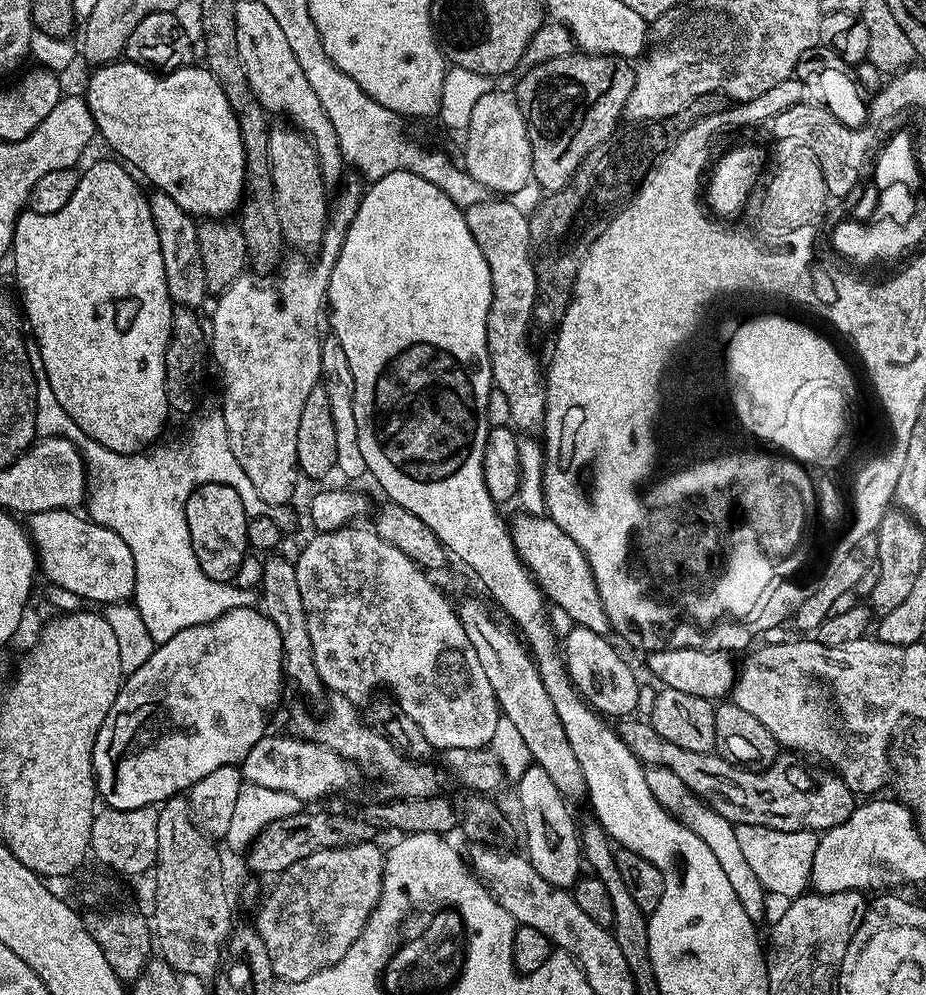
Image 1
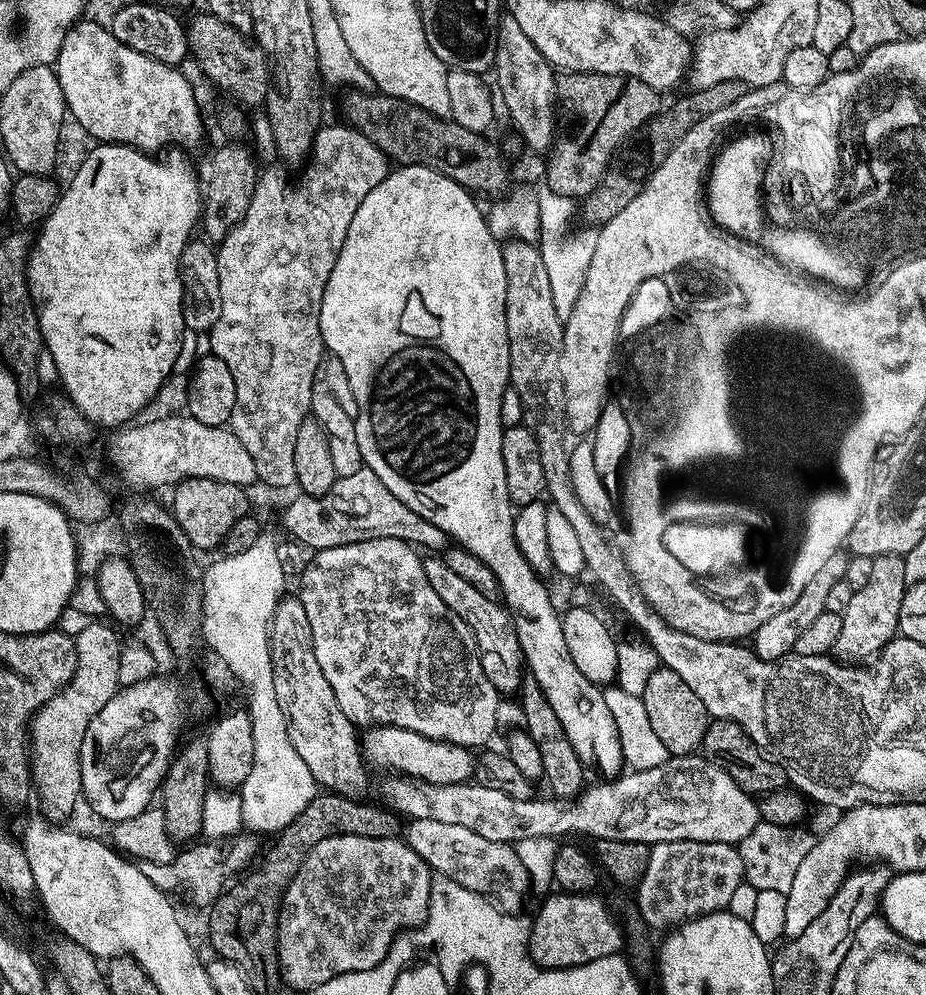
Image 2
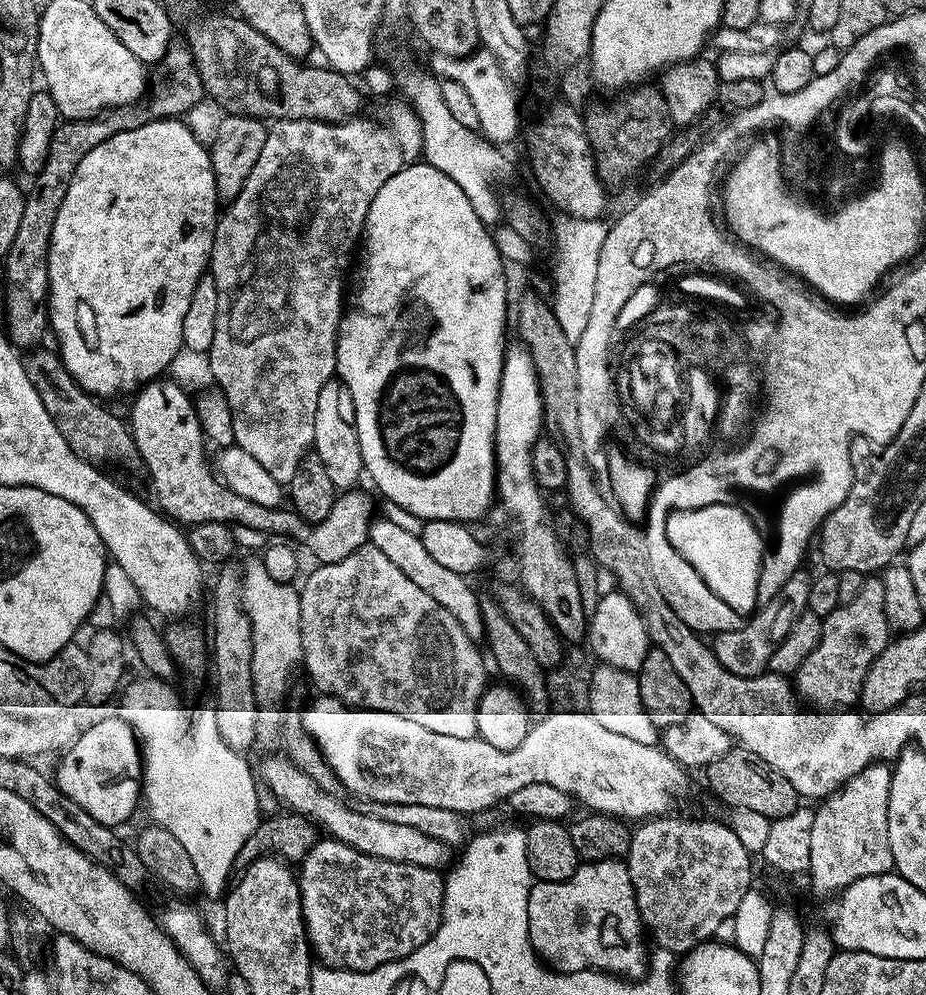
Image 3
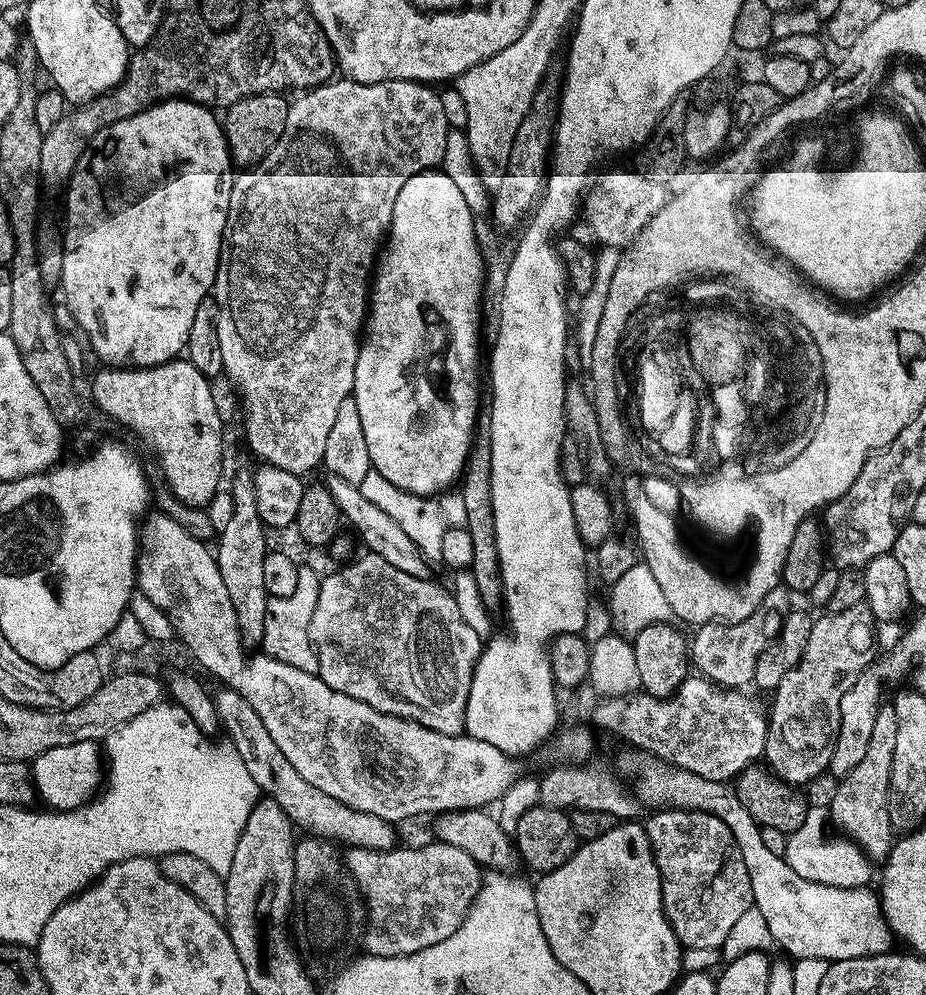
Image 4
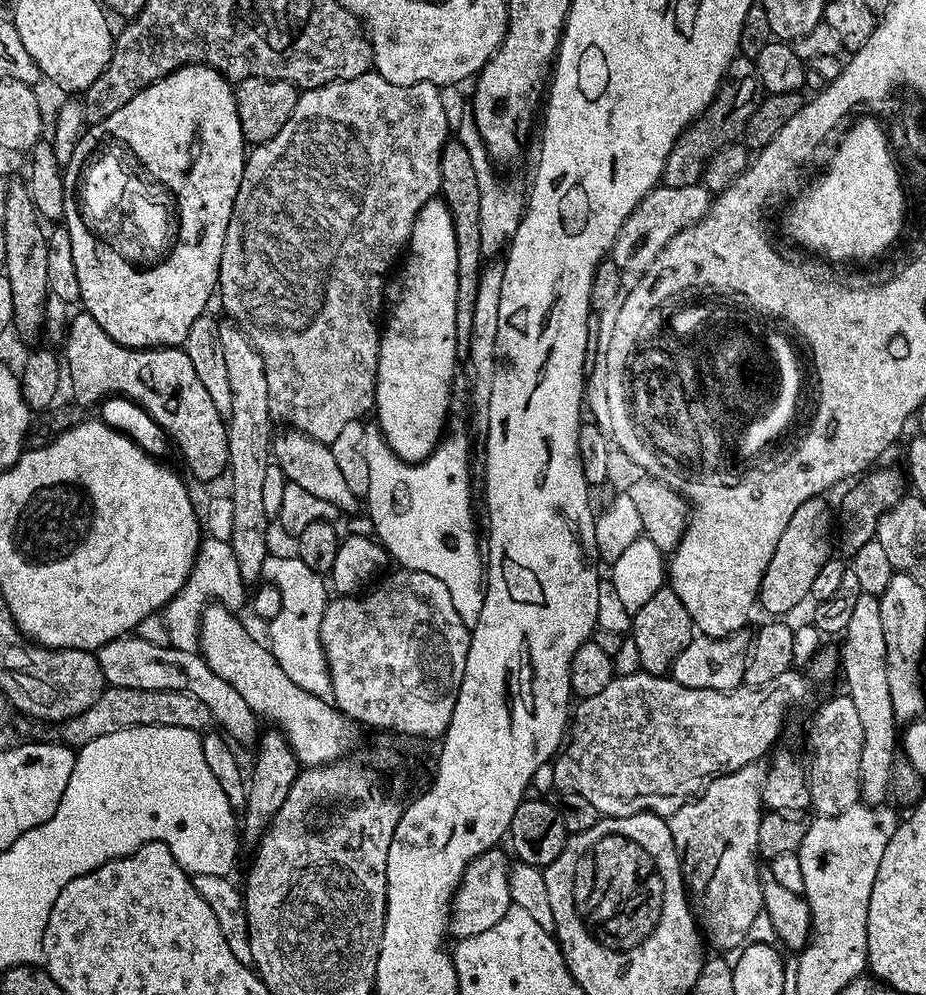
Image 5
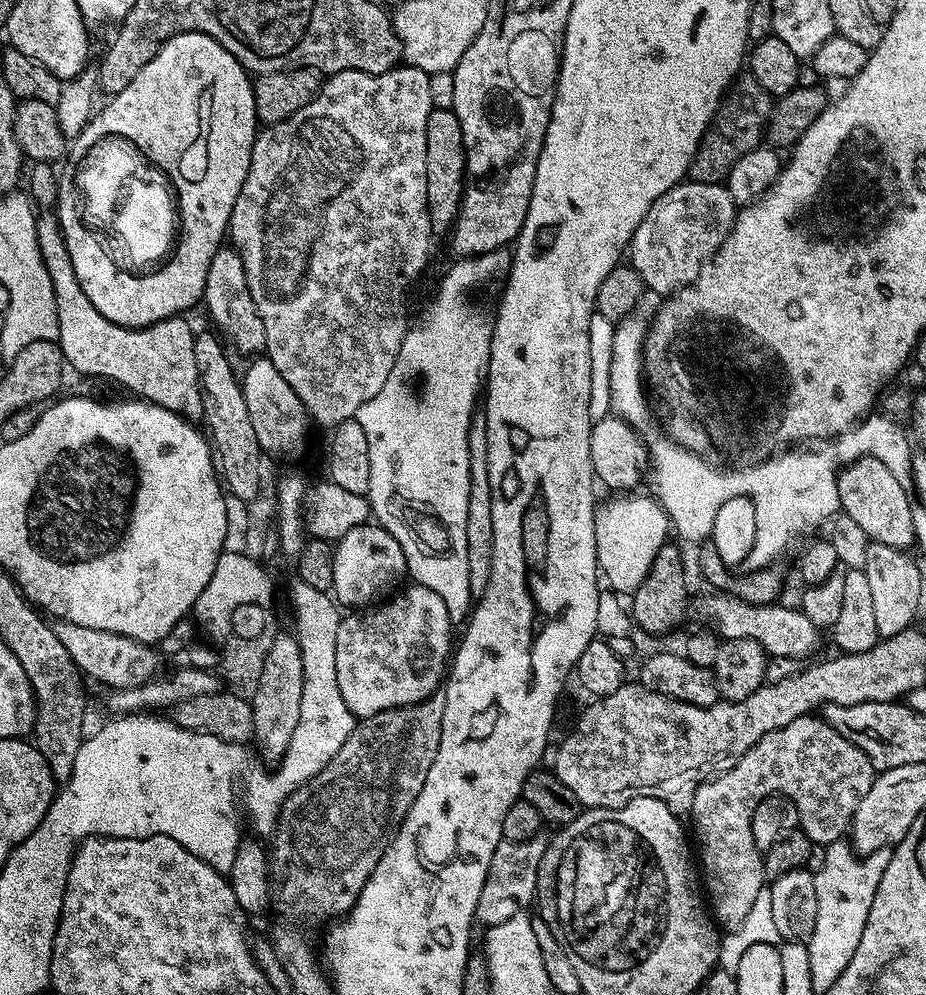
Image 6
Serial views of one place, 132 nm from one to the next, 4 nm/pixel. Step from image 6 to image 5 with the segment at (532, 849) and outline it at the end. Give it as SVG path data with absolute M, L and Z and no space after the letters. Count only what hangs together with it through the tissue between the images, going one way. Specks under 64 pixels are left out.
M497 846L478 854L466 866L456 888L456 895L452 897L448 930L457 941L470 938L474 934L482 934L482 930L490 930L497 922L502 922L508 908L513 907L510 894L510 860L504 857L503 847Z

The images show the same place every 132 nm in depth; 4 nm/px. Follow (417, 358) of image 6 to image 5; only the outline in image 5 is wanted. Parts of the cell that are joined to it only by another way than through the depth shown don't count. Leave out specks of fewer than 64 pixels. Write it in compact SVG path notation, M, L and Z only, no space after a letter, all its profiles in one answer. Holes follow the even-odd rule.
M464 114L461 118L458 140L470 152L471 161L477 170L482 202L482 211L478 217L478 227L482 229L482 254L486 258L492 258L505 251L506 245L518 230L526 207L526 184L525 181L523 184L520 180L503 180L502 177L496 176L495 170L492 169L494 161L488 155L471 115ZM379 430L366 431L366 462L370 466L370 490L366 503L372 524L376 527L375 539L383 545L387 555L393 561L396 559L401 569L409 568L438 578L450 593L458 618L462 618L466 627L471 629L478 622L478 614L482 614L486 560L472 533L472 488L468 485L469 433L451 432L441 439L425 460L409 462L399 460Z

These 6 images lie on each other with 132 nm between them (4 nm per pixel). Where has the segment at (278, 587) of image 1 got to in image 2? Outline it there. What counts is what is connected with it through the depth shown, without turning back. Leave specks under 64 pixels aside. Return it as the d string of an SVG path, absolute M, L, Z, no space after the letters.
M285 595L277 603L273 622L267 630L267 663L278 705L288 723L289 740L310 768L317 785L324 787L325 784L328 787L325 789L336 794L360 794L356 792L364 788L364 772L360 769L362 744L358 739L358 728L342 714L342 706L338 706L338 698L334 698L334 690L330 690L330 682L326 682L326 674L322 674L322 666L318 666L318 658L314 658L314 634L310 634L310 618L306 616L306 606L302 606L299 595Z

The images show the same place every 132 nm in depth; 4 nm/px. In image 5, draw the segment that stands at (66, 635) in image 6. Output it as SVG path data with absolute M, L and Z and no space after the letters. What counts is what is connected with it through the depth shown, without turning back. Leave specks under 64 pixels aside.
M129 634L95 649L94 655L104 675L105 685L130 690L174 690L177 688L183 692L198 694L198 698L206 702L213 721L217 725L221 724L219 727L237 745L238 743L251 745L257 739L256 713L250 710L250 706L246 706L246 698L242 698L242 694L238 694L238 690L234 690L230 682L218 678L218 674L210 670L210 666L204 661L199 651L186 653L172 647L156 646L151 642L140 640L135 634Z

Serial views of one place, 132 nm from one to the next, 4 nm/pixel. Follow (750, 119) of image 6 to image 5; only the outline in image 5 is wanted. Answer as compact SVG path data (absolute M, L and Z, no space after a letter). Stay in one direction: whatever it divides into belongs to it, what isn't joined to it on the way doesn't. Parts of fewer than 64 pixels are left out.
M741 54L736 55L732 59L730 78L725 79L720 85L719 90L716 91L716 97L712 99L707 110L701 116L695 117L690 127L674 142L666 158L662 177L663 187L681 188L701 183L709 158L719 148L725 148L727 144L739 141L743 137L746 122L750 122L750 114L754 114L761 99L762 89L755 59Z

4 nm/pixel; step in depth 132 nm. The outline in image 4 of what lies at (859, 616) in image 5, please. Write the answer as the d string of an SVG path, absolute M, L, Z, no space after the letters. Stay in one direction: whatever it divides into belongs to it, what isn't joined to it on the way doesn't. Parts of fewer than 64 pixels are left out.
M881 703L874 718L874 730L870 733L870 746L862 762L854 766L847 776L839 781L832 796L830 820L837 824L839 831L853 840L873 861L883 861L894 843L894 829L888 810L888 787L890 786L890 766L894 754L894 734L898 734L898 722L894 718L891 703Z

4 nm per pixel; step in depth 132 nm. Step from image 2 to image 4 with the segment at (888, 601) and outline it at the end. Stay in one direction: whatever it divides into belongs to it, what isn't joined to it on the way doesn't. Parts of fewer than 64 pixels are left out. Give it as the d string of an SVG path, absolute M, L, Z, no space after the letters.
M864 602L854 603L841 612L829 611L826 616L822 617L820 621L813 623L808 630L808 641L804 647L804 652L800 655L799 661L795 666L789 667L784 673L782 682L778 682L778 686L774 690L776 696L772 700L772 713L769 714L768 720L766 716L766 731L762 736L762 756L766 761L767 767L770 769L773 776L777 776L778 779L783 780L784 783L793 786L801 786L800 784L808 784L815 776L825 775L826 769L830 761L832 761L832 745L834 743L834 737L838 726L840 725L840 703L842 702L842 694L846 690L850 690L850 686L854 686L854 682L860 676L861 672L865 668L869 667L873 663L872 656L868 651L872 648L872 639L876 636L876 626L878 626L878 619L872 613L871 609Z

